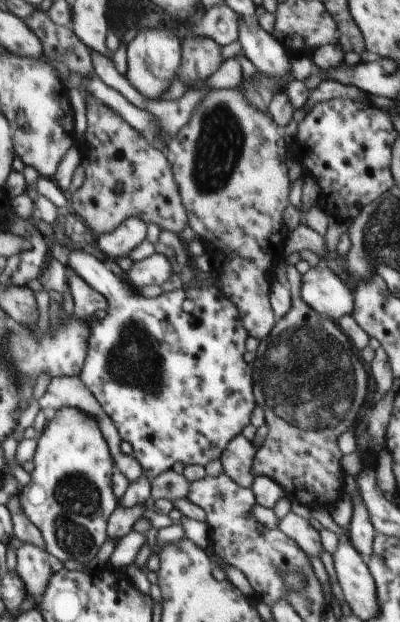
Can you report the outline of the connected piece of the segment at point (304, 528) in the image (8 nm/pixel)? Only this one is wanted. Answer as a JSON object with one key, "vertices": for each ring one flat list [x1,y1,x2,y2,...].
{"vertices":[[291,511,279,520,277,529,293,539,308,557,321,557,324,548,320,542,319,531,307,519]]}

